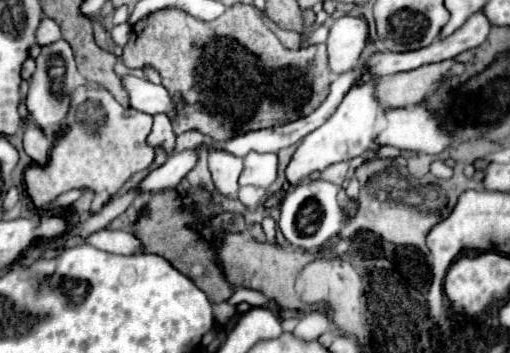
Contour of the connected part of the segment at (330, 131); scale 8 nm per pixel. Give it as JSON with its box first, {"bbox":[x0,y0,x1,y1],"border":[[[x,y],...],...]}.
{"bbox":[287,74,383,184],"border":[[[365,74],[363,84],[353,86],[349,90],[345,100],[337,108],[337,112],[323,126],[319,126],[309,136],[305,136],[305,140],[299,144],[291,164],[287,166],[289,184],[299,184],[311,172],[315,172],[315,170],[321,172],[321,170],[325,170],[327,166],[331,166],[335,162],[353,160],[355,156],[359,156],[359,154],[363,154],[365,150],[371,148],[371,142],[375,138],[375,122],[377,122],[377,116],[383,110],[381,104],[377,104],[377,98],[373,96],[375,82],[377,80],[371,78],[371,74]]]}

